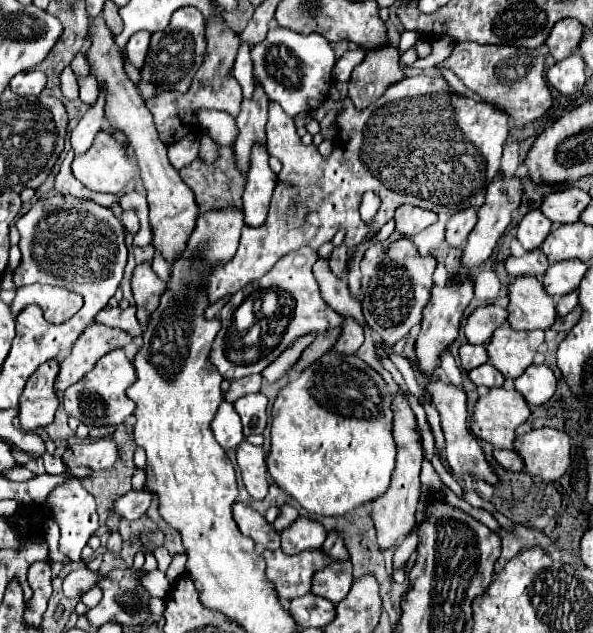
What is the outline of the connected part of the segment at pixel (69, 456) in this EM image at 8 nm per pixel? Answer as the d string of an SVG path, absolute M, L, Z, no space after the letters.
M97 439L93 443L75 443L63 453L63 463L67 467L87 465L93 471L109 469L119 457L119 449L111 439Z

